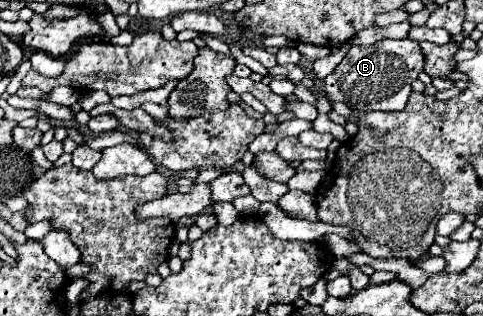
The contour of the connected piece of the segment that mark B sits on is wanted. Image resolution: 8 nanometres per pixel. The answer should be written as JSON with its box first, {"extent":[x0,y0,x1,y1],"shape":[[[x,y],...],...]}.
{"extent":[325,39,423,111],"shape":[[[381,39],[371,47],[351,47],[337,69],[327,75],[325,95],[329,101],[341,101],[357,111],[401,111],[411,95],[411,83],[421,71],[423,53],[415,41]]]}

